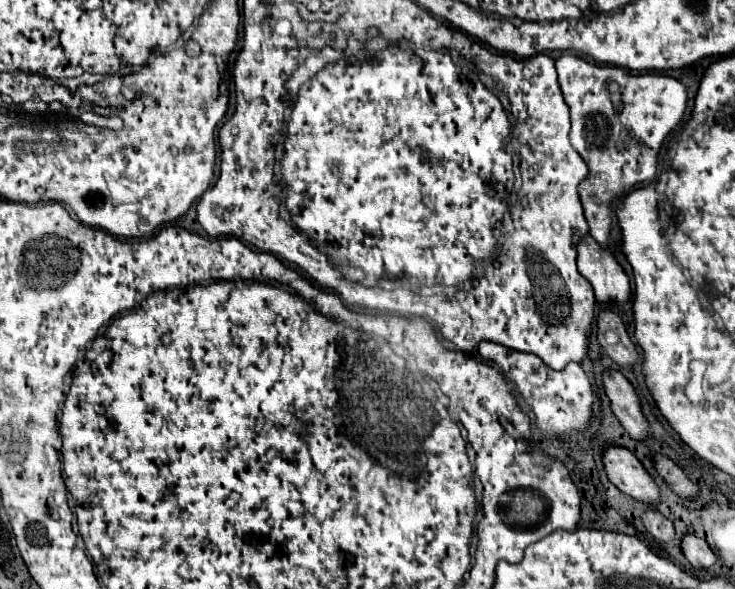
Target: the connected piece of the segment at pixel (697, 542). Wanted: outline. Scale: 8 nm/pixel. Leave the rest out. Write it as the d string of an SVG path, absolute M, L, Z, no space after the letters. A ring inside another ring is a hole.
M685 535L681 547L687 561L697 569L709 569L719 563L719 557L713 553L713 549L707 545L705 539L699 539L695 535Z

